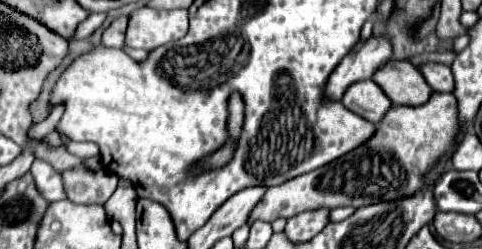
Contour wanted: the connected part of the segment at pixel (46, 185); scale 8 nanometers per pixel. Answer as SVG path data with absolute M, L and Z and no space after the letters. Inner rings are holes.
M35 159L30 172L34 177L40 195L46 201L56 201L56 199L64 199L66 197L64 195L62 176L50 164L40 159Z

